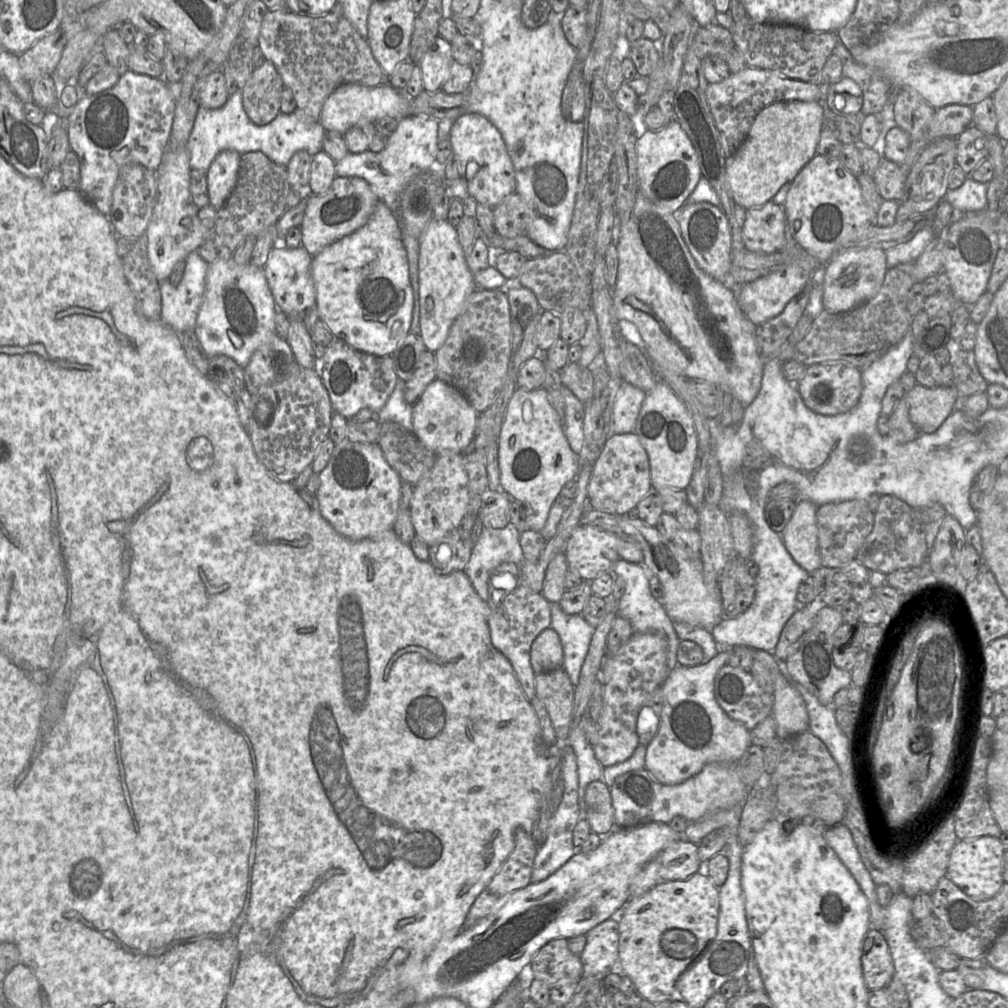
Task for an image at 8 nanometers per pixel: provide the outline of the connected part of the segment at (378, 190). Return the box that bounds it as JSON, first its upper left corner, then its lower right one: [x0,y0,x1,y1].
[336,115,439,215]

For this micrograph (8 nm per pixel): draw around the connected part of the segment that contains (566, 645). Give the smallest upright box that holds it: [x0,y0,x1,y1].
[551,602,595,686]

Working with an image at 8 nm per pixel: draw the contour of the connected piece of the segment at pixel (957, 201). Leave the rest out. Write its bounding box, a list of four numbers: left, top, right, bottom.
[944,175,987,212]

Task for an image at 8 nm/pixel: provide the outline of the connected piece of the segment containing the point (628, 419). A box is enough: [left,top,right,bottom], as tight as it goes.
[610,382,646,435]

